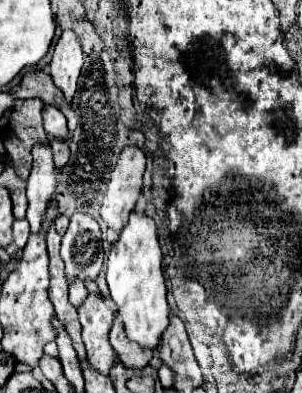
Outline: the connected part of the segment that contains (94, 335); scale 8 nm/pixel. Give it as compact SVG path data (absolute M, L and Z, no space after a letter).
M89 292L81 302L79 322L83 326L83 344L87 350L87 364L103 376L109 376L117 354L109 344L109 330L115 320L115 312L97 292Z

